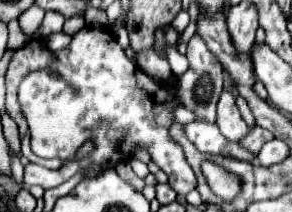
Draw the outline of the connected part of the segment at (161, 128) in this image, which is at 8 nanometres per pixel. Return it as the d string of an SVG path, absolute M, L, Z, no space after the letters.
M93 26L81 28L73 36L71 44L59 52L53 52L53 56L55 56L55 60L49 66L45 66L37 72L29 72L19 86L19 106L21 106L21 112L29 126L31 150L37 156L45 159L75 160L77 148L87 138L95 140L97 150L93 156L87 156L81 162L67 162L61 170L49 170L49 168L29 162L25 166L25 186L27 188L35 186L35 184L45 190L55 188L55 186L67 182L79 170L85 172L85 178L97 178L97 174L101 174L101 170L105 170L105 168L113 170L119 162L127 160L135 150L141 150L141 148L147 150L151 160L169 176L169 182L177 194L187 194L189 190L195 188L197 180L183 154L183 148L169 134L169 128L175 122L173 110L177 106L181 106L181 100L177 98L177 94L179 94L177 84L163 86L163 84L151 80L133 60L127 58L125 50L119 46L119 42L111 34L111 30L103 30L103 28L93 28Z

